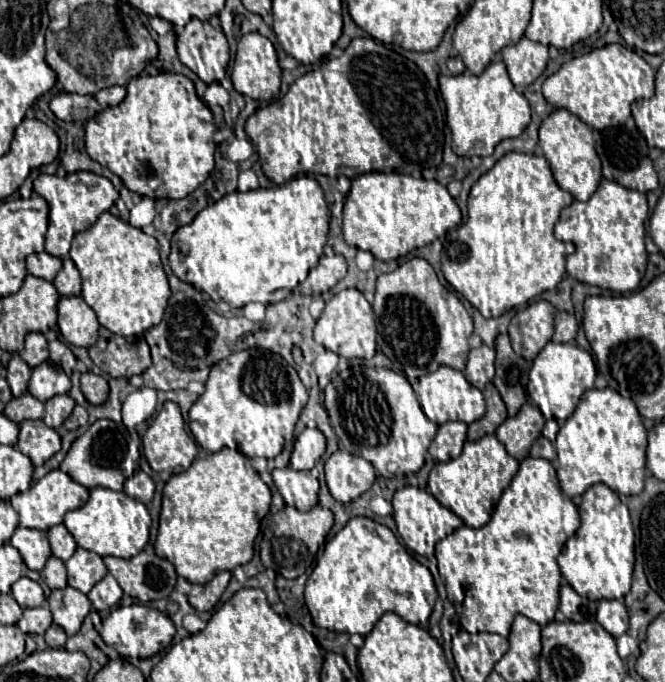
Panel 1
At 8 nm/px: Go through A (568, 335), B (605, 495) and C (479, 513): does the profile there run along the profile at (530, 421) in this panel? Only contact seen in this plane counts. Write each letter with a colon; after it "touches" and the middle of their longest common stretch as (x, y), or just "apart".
A: apart
B: apart
C: touches (505, 448)

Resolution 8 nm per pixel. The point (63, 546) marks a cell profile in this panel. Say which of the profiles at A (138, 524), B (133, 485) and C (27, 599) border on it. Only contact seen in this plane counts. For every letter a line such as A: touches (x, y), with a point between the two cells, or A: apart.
A: touches (71, 534)
B: apart
C: apart

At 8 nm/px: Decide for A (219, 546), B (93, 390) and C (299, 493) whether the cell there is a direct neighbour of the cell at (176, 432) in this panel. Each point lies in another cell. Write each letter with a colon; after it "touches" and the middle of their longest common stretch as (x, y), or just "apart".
A: touches (188, 468)
B: apart
C: apart

